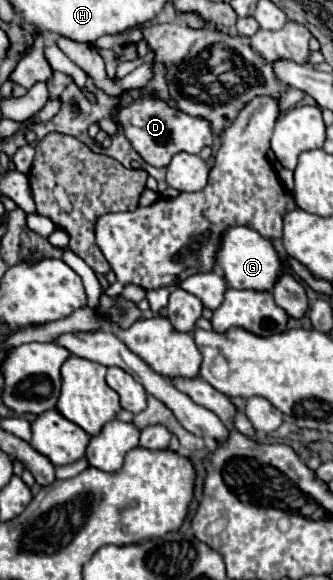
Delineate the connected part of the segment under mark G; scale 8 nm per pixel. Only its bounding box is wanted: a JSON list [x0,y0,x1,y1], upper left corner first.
[215,226,283,290]

